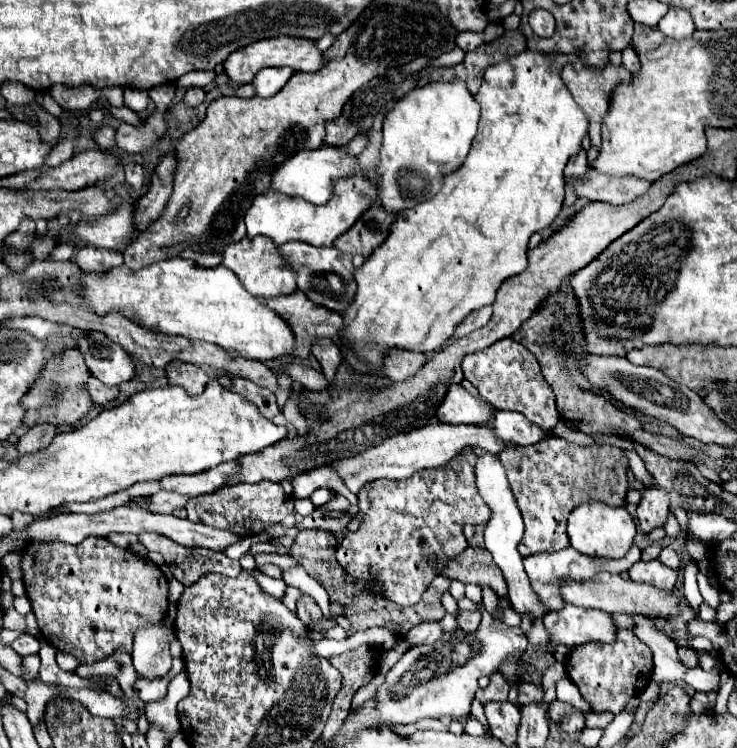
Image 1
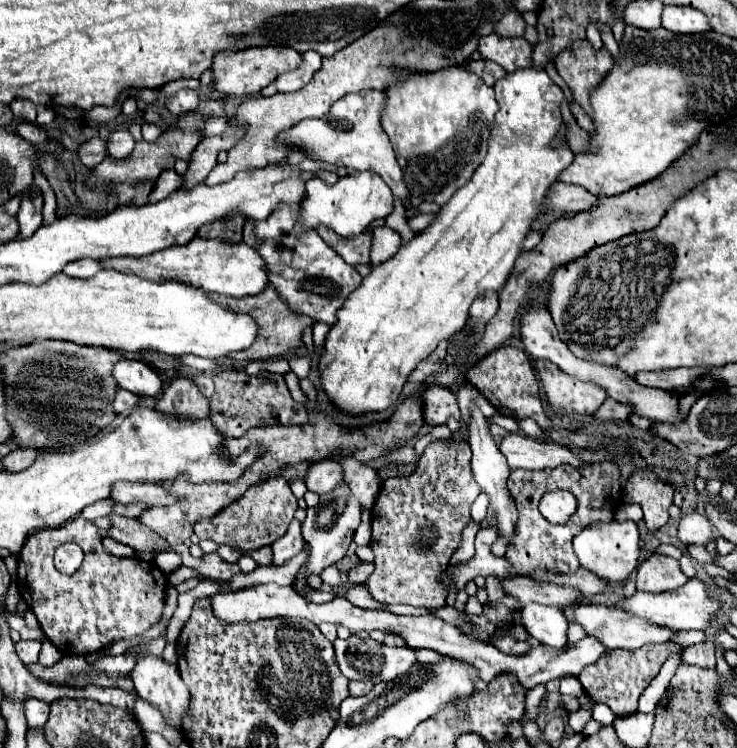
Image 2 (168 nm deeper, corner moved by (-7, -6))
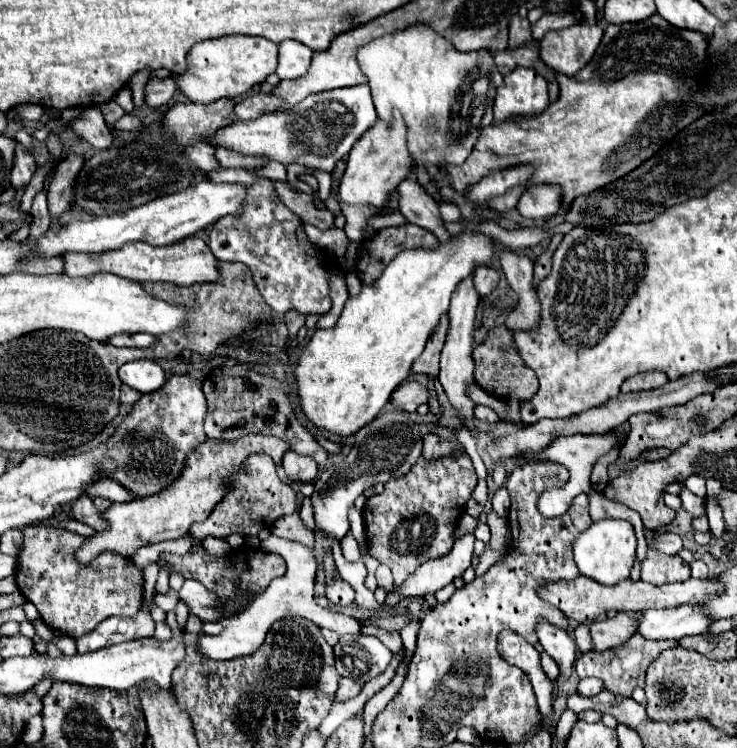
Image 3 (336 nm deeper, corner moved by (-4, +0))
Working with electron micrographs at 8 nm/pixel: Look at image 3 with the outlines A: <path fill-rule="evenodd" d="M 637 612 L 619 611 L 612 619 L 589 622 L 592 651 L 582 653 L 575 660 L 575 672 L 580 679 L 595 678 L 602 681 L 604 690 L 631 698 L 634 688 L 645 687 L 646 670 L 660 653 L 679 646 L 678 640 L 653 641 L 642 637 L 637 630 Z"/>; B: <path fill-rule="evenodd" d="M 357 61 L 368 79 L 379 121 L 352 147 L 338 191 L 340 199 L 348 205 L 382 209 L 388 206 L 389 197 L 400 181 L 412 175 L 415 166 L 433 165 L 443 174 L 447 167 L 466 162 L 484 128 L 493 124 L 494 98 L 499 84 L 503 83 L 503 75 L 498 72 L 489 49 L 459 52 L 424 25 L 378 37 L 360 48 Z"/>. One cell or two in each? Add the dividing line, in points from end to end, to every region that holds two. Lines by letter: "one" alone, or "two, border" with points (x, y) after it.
A: two, border (635, 630), (622, 644), (601, 651), (592, 651)
B: two, border (379, 121), (390, 123), (395, 109), (400, 114), (406, 127), (406, 146), (414, 166)

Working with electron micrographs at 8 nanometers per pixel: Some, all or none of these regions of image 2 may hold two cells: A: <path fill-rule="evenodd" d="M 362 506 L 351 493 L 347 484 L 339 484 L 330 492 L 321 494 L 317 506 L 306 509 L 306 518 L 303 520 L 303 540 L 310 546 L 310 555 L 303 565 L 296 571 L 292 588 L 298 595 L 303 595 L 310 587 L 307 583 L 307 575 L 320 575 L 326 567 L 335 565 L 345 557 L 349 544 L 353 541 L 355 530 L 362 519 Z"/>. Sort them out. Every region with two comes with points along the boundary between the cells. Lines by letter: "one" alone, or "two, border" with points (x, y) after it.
A: one

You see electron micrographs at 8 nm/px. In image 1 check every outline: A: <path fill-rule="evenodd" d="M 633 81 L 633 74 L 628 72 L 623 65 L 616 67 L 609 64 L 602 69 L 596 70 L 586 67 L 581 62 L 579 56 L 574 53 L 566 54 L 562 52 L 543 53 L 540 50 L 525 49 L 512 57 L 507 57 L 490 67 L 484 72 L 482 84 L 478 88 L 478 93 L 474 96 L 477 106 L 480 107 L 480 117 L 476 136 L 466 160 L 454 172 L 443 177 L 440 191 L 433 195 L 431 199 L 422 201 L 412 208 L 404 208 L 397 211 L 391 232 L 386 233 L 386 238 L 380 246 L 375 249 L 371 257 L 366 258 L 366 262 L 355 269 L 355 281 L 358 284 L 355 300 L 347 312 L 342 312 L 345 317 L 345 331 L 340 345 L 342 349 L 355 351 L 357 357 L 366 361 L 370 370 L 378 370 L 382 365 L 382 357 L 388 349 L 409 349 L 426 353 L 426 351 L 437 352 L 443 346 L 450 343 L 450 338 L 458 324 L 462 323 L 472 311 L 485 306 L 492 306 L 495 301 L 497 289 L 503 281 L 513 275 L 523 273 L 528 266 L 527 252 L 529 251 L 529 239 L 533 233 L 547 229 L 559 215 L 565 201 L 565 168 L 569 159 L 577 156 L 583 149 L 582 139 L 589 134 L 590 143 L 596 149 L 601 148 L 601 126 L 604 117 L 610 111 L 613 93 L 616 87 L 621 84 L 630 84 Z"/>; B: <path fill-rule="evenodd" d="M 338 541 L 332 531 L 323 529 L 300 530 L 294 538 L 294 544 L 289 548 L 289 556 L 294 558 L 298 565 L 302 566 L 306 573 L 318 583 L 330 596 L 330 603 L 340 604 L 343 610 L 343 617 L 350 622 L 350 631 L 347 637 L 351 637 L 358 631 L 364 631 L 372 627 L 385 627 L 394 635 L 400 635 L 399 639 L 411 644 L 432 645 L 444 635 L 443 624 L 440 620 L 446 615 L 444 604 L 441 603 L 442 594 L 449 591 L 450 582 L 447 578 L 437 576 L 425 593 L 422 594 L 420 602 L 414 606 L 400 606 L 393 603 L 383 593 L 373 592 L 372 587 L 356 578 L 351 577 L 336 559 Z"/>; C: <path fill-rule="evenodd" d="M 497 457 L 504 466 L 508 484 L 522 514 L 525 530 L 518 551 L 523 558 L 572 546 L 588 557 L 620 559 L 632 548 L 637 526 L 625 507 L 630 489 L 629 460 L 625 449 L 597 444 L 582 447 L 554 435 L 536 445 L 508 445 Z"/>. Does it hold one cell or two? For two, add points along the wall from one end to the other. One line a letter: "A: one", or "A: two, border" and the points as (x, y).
A: two, border (579, 60), (568, 64), (560, 72), (560, 76), (575, 102), (587, 116), (588, 132)
B: two, border (439, 620), (421, 621), (403, 638)
C: two, border (624, 506), (615, 506), (594, 499), (578, 504), (566, 519), (566, 533), (570, 545)

